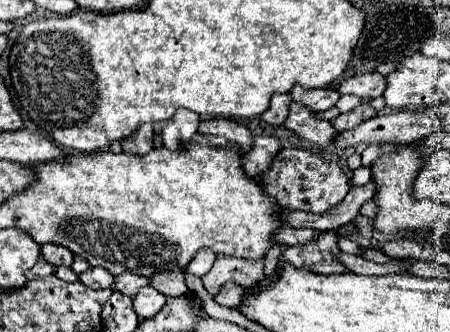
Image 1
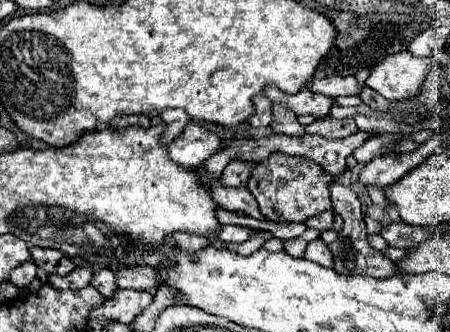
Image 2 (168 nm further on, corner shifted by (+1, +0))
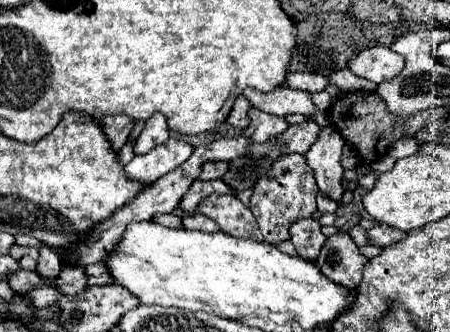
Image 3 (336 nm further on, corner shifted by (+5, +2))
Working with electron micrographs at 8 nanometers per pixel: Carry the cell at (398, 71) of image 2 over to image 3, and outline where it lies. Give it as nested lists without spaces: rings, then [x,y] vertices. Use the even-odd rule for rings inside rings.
[[[370,47],[360,51],[354,59],[350,59],[348,69],[356,73],[362,79],[368,79],[372,83],[388,81],[390,77],[396,77],[402,71],[402,57],[394,53],[388,47]]]

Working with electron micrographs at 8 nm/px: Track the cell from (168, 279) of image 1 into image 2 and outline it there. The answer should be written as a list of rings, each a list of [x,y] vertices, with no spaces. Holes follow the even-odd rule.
[[[134,265],[134,267],[120,267],[116,271],[120,289],[144,289],[148,293],[154,293],[154,285],[162,283],[162,277],[154,271],[154,267],[148,265]]]

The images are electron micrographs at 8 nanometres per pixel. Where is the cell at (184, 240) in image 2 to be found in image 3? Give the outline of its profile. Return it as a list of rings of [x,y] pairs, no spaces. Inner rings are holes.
[[[166,213],[166,215],[154,215],[154,217],[152,217],[152,221],[162,223],[162,225],[166,225],[166,227],[174,227],[174,229],[180,229],[180,227],[182,227],[180,217],[176,217],[174,213]]]

